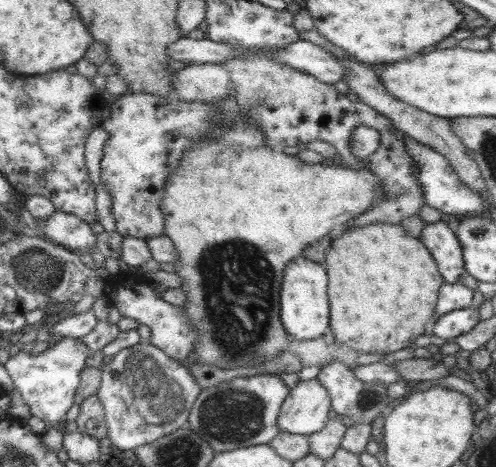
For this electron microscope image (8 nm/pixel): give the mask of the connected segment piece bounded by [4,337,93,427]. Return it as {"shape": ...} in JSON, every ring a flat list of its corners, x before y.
{"shape":[[66,337,56,342,53,348,48,348,37,355,20,351,7,360,4,368,15,388,20,391,20,396,30,407,32,416,53,427,56,422,65,419,68,410,78,401,75,395,81,382,81,371,86,368,86,358,92,353,92,349,86,343]]}

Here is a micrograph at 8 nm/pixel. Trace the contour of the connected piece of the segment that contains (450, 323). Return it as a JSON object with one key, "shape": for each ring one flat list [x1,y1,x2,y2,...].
{"shape":[[471,305,468,308,452,310,436,319,433,334,450,340,466,334,480,322,480,308]]}

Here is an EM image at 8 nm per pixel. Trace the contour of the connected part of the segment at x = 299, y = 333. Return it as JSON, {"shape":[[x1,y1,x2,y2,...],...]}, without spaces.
{"shape":[[306,257,294,258,284,269,284,284,280,292,280,320,284,329,300,342,310,342,326,332,329,326,328,275,320,263]]}

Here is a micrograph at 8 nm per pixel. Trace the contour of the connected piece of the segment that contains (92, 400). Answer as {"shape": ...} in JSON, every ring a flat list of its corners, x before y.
{"shape":[[96,395,79,401,80,412,76,416,76,424,81,434,94,439,107,437,105,411]]}

